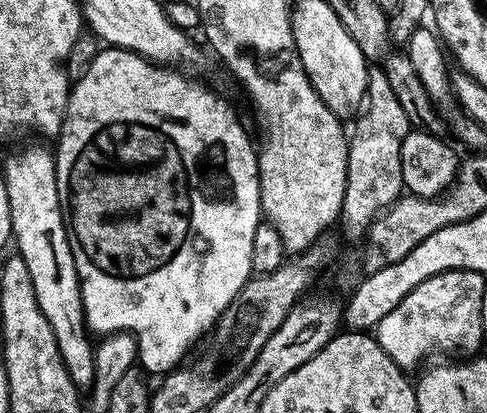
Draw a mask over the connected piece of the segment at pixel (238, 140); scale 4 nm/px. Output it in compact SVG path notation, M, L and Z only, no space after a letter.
M103 47L96 54L92 66L88 66L88 74L73 81L70 101L66 103L66 119L62 122L62 130L56 140L60 206L68 242L72 246L72 258L76 262L86 327L94 334L131 332L138 343L141 367L150 374L165 374L183 363L191 349L213 328L223 310L232 303L247 280L251 279L252 234L256 234L256 226L263 219L256 144L246 140L245 126L238 121L237 114L230 109L224 97L217 96L200 81L189 80L181 74L186 75L173 67L159 66L152 60L137 56L127 48Z

